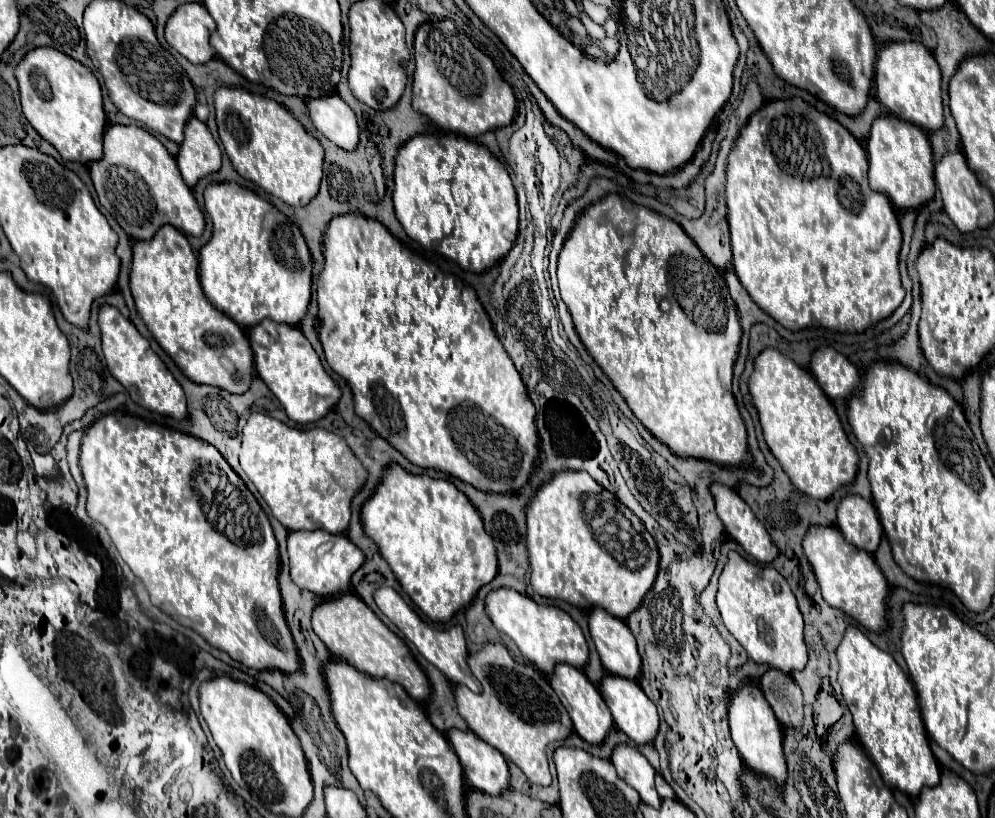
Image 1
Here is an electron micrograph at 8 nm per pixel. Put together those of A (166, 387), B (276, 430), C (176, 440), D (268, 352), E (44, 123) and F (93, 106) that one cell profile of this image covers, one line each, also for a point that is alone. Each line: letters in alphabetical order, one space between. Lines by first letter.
A
B
C
D
E F

